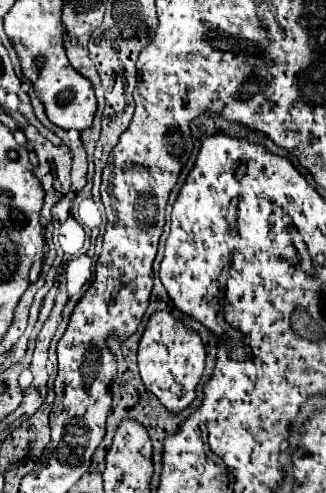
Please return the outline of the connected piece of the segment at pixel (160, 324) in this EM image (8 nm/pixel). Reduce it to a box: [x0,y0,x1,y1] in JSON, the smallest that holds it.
[137,310,205,412]

